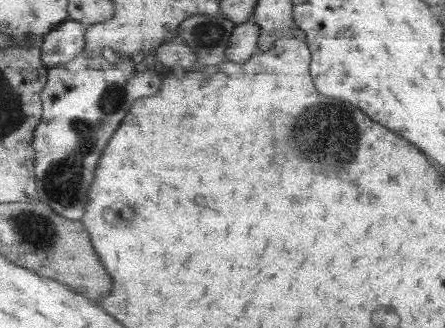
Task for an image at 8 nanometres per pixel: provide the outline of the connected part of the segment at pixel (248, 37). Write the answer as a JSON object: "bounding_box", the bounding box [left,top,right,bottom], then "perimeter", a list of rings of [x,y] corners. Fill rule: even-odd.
{"bounding_box":[226,20,261,64],"perimeter":[[[254,20],[237,25],[226,50],[227,59],[238,64],[246,64],[259,48],[260,35],[261,28]]]}

